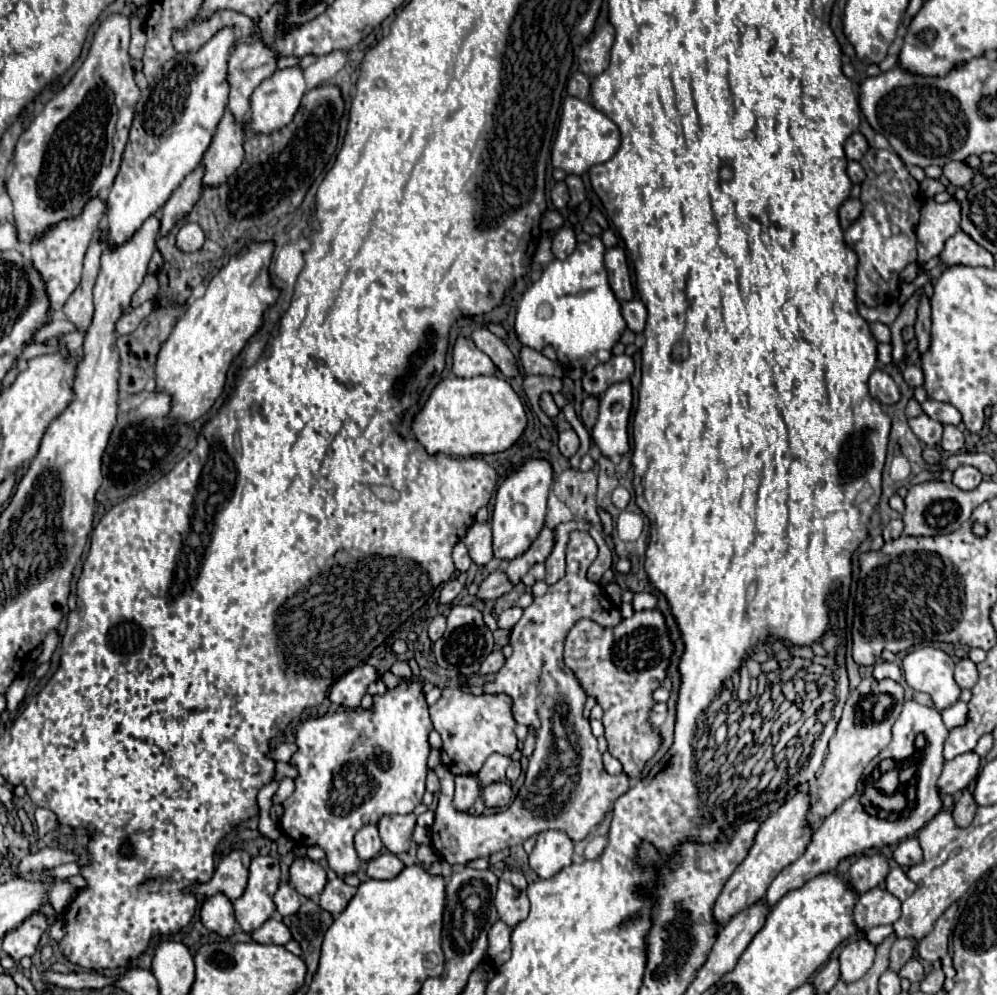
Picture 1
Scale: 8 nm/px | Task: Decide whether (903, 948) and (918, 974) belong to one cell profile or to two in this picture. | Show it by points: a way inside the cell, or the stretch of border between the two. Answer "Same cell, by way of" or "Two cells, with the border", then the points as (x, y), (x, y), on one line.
Two cells, with the border (897, 972), (910, 959), (916, 957)

